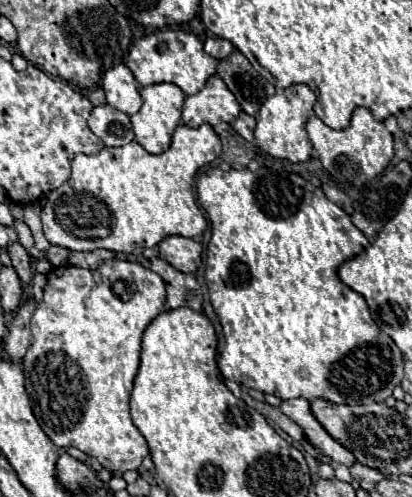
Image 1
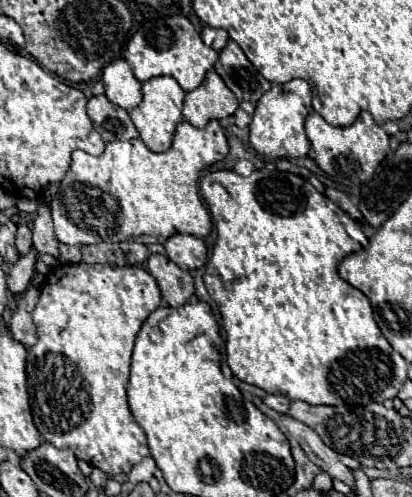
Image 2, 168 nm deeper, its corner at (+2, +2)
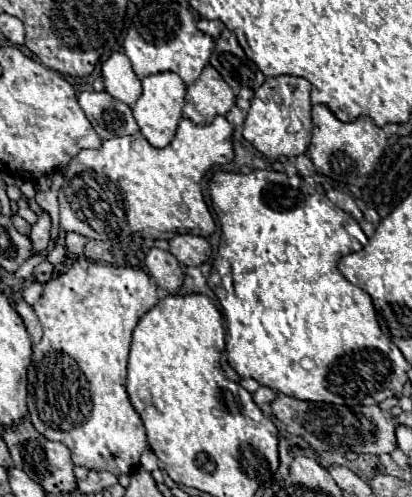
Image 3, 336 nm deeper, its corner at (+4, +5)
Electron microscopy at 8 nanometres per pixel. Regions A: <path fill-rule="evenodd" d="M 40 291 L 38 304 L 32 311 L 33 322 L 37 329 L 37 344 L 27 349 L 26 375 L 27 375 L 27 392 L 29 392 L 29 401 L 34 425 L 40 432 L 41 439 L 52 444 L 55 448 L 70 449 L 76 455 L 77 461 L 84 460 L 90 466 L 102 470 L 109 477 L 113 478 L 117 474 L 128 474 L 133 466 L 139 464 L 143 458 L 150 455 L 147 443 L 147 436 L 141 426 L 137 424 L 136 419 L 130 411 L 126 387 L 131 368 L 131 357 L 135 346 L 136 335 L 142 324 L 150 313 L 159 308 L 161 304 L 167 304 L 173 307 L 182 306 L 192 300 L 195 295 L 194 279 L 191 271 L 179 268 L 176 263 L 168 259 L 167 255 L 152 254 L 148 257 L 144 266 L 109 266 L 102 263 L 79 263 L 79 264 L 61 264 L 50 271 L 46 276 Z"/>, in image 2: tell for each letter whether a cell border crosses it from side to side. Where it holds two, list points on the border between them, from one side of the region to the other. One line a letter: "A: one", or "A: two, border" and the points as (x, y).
A: two, border (145, 267), (157, 284), (164, 303)

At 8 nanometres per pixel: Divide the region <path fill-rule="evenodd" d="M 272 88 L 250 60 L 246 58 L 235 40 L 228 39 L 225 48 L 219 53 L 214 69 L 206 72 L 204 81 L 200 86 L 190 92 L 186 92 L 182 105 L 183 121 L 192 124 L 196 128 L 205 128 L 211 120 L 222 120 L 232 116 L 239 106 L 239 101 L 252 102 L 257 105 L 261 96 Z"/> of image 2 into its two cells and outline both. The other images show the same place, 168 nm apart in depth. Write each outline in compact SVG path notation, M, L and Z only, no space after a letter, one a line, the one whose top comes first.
M228 39L214 69L239 101L257 105L261 96L272 88L272 83L254 68L235 40Z
M213 69L206 72L200 86L186 92L182 105L183 121L196 128L205 128L211 120L232 116L238 106L236 95Z

